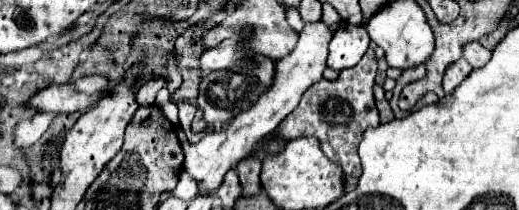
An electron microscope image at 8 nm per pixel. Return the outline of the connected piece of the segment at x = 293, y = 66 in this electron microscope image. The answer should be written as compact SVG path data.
M307 23L303 31L299 33L299 41L295 49L279 59L275 63L275 79L271 87L253 103L253 107L241 111L231 123L223 125L221 129L215 129L213 133L209 131L199 143L187 143L181 141L181 149L185 155L185 171L199 183L199 191L211 193L217 191L219 185L223 183L223 175L233 169L241 159L249 157L253 147L269 133L277 129L277 125L297 107L301 101L301 95L323 77L325 71L325 61L327 61L327 47L333 37L333 31L323 23Z

